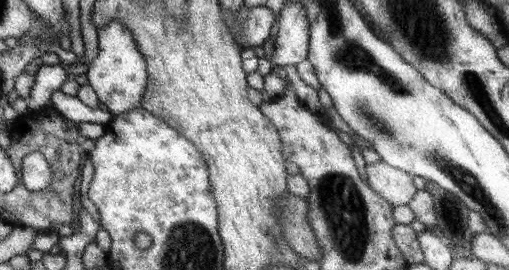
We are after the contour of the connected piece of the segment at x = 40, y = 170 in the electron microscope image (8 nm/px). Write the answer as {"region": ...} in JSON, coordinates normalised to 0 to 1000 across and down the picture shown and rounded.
{"region":[[[77,559],[51,570],[41,589],[41,678],[53,715],[73,711],[94,693],[104,648],[92,589]]]}

